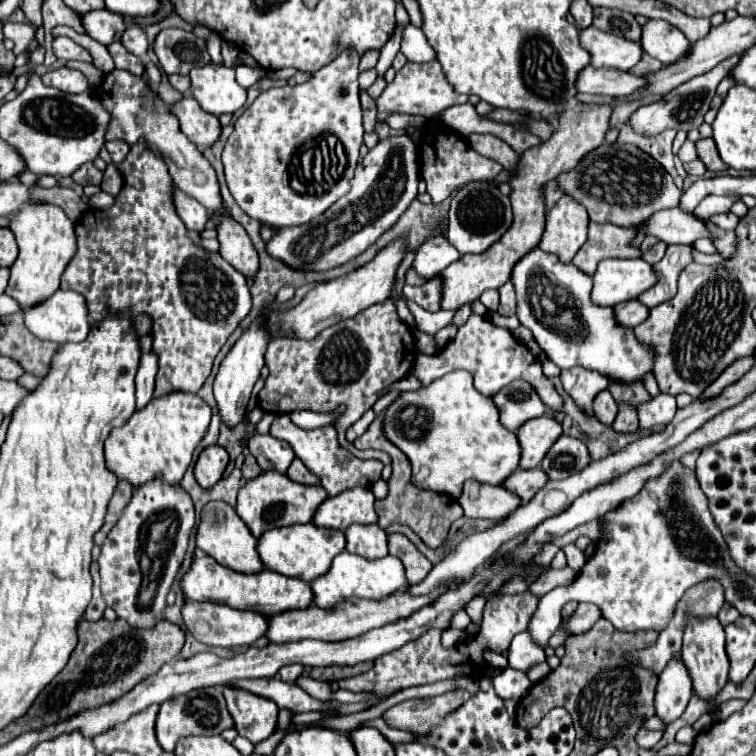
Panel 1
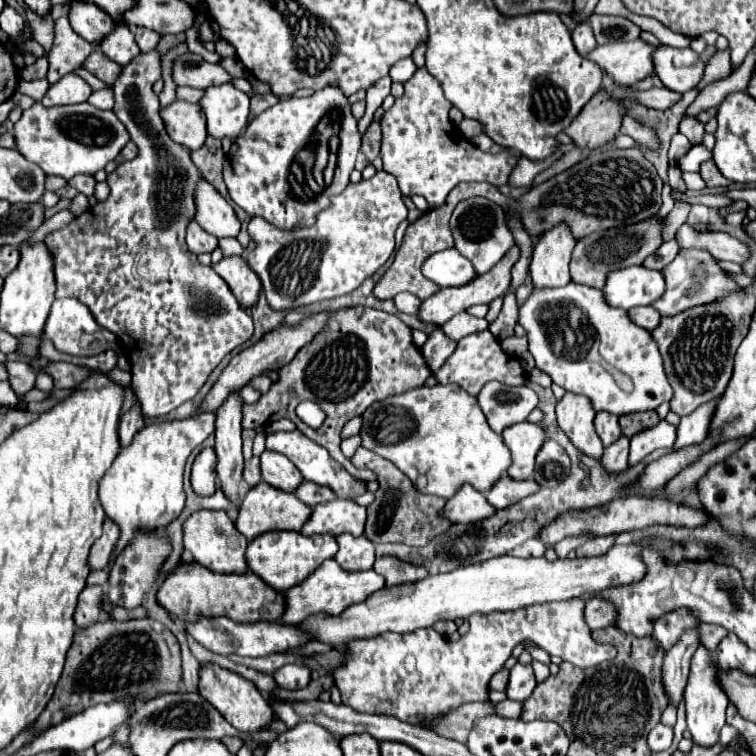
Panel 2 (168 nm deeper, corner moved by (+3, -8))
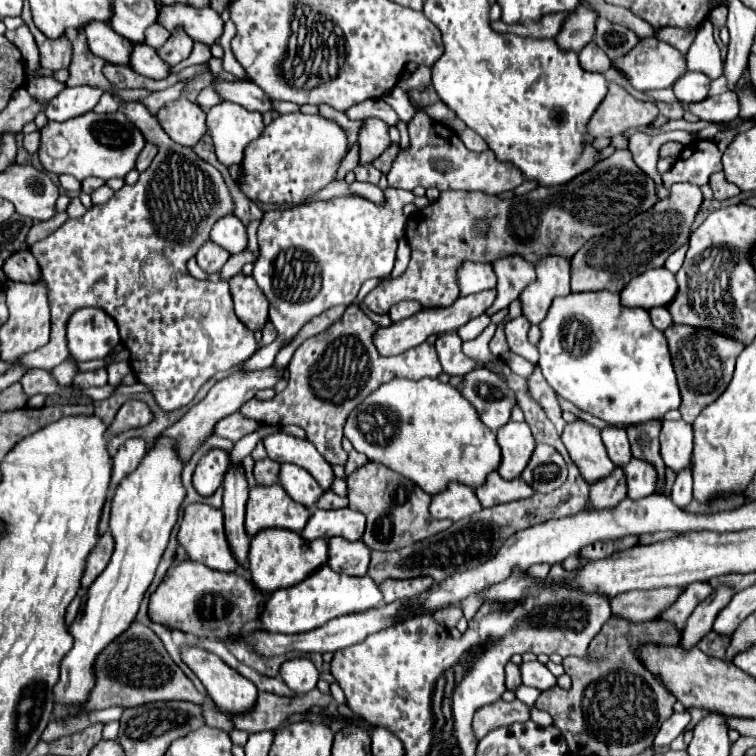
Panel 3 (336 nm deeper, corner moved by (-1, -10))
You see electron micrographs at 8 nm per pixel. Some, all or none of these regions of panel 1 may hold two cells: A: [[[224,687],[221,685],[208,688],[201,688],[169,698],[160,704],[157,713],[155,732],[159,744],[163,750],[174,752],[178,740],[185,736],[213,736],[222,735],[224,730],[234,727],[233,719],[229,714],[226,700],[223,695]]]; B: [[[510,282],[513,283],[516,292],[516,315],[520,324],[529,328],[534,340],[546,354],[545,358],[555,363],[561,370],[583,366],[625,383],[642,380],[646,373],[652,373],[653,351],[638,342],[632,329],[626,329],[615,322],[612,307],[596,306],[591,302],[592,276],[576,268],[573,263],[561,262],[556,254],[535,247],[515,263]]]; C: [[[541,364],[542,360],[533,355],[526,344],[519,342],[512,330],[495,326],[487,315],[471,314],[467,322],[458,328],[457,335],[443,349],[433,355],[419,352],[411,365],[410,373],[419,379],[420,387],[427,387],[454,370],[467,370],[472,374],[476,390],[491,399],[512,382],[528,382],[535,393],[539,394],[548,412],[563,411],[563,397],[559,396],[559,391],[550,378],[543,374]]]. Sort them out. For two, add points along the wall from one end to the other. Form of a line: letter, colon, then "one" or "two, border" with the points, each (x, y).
A: one
B: one
C: one

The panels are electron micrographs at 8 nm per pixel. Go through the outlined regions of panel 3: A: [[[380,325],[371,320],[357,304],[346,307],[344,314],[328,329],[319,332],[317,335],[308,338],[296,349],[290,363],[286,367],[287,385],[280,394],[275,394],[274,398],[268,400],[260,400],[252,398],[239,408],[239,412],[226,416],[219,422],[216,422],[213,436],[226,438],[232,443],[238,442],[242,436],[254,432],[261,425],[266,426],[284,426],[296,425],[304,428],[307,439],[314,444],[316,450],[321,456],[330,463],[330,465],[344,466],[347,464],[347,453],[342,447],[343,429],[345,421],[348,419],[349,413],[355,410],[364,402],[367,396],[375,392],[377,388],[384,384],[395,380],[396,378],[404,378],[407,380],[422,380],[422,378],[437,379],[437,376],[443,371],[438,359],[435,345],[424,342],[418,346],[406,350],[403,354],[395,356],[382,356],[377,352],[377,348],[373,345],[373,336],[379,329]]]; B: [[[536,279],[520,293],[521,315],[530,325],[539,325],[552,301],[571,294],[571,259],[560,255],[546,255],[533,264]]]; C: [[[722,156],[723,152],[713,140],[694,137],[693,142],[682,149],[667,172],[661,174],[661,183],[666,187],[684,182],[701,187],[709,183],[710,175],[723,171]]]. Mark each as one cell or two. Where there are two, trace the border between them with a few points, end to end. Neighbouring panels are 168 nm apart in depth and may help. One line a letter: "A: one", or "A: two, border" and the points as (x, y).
A: two, border (238, 412), (254, 419), (260, 425)
B: one
C: one

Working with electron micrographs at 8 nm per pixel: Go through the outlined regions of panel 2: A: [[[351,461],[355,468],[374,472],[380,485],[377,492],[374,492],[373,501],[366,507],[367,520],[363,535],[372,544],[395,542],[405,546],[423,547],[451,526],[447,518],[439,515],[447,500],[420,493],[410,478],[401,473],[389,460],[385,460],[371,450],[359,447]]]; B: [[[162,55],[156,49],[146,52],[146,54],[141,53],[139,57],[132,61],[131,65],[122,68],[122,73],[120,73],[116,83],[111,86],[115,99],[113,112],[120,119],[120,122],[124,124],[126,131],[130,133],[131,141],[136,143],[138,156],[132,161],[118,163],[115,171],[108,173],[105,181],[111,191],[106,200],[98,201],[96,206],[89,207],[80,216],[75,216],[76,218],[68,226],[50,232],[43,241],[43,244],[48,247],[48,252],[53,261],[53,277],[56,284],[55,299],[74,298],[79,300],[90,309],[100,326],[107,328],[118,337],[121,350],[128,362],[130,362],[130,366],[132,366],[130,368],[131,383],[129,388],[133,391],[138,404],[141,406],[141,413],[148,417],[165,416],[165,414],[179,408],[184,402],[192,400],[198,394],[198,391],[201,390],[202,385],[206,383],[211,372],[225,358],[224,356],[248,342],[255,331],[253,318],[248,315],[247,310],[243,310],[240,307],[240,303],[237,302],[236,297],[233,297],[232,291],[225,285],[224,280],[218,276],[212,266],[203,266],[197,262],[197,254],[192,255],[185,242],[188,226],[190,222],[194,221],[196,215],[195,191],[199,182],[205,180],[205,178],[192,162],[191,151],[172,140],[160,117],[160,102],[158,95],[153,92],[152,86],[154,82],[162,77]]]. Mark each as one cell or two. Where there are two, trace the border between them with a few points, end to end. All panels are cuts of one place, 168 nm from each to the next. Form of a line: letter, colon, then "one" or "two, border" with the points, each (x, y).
A: one
B: one

